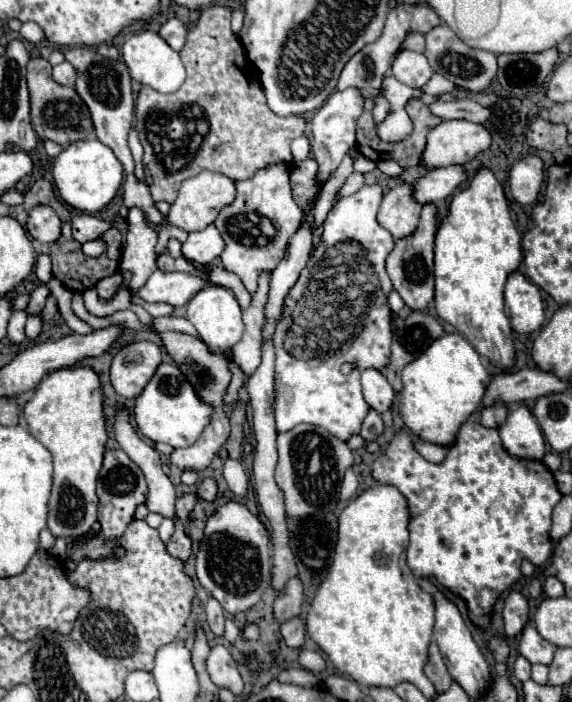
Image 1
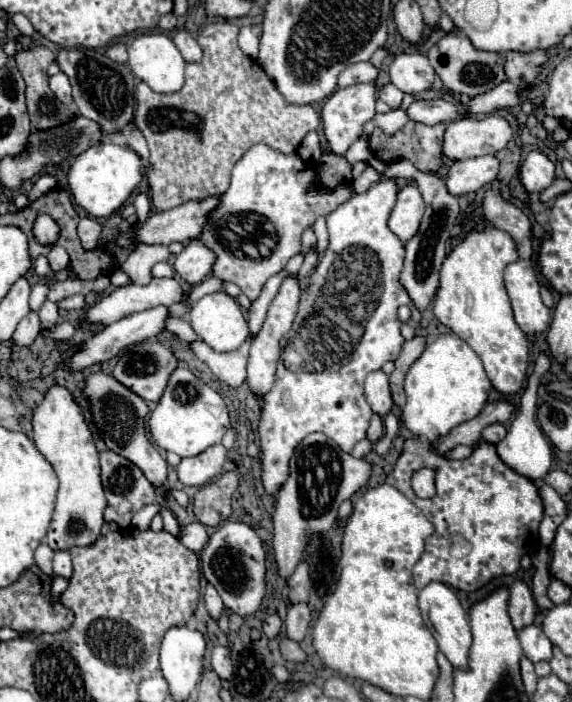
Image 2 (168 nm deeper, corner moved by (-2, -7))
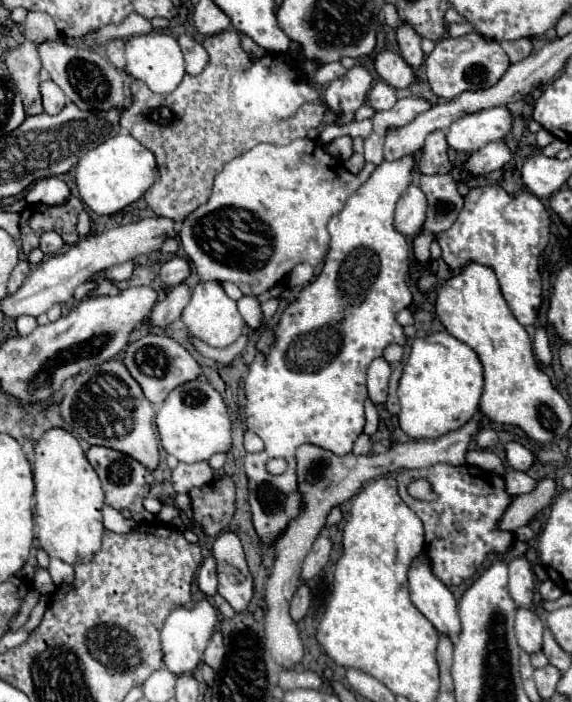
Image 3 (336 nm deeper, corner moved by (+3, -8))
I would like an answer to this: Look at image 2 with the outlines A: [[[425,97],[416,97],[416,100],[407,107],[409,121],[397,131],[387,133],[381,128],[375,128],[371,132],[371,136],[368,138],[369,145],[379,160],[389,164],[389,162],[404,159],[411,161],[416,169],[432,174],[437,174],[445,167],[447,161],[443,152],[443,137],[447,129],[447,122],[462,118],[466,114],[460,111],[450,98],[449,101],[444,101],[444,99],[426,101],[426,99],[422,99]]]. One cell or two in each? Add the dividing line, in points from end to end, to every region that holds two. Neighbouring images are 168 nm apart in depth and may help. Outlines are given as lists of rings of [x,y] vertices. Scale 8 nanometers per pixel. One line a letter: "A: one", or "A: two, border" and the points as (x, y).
A: two, border (409, 120), (429, 125), (438, 122), (446, 123)

